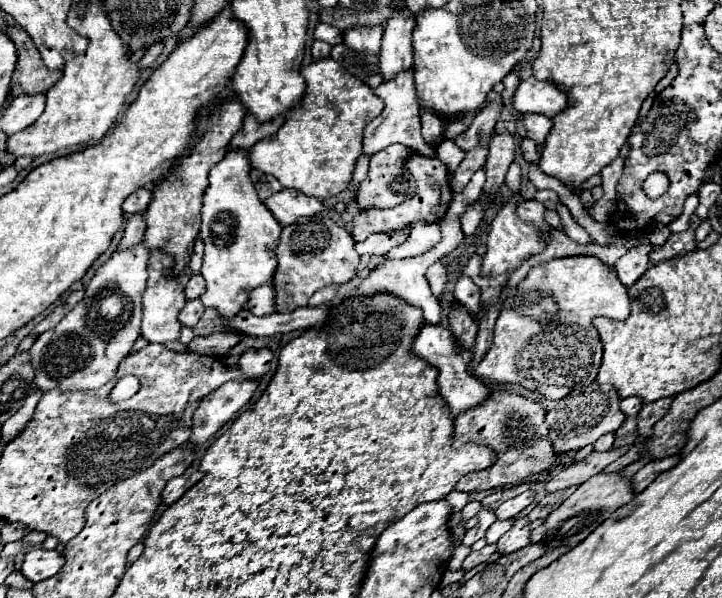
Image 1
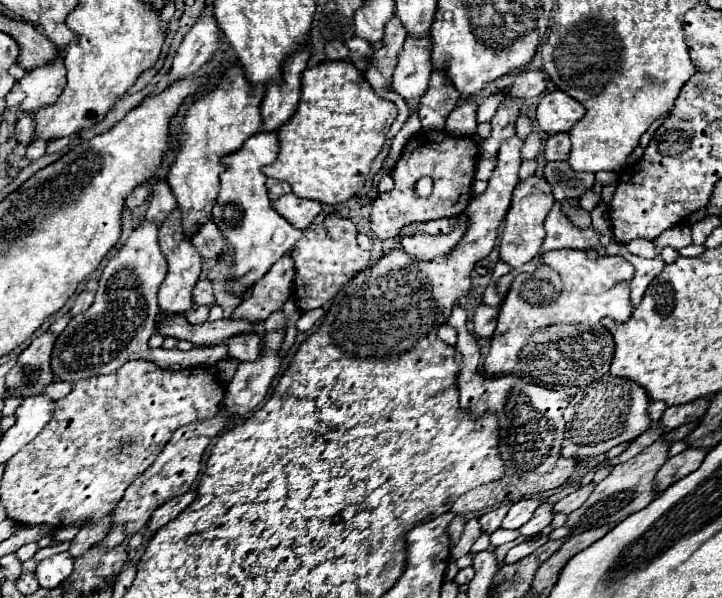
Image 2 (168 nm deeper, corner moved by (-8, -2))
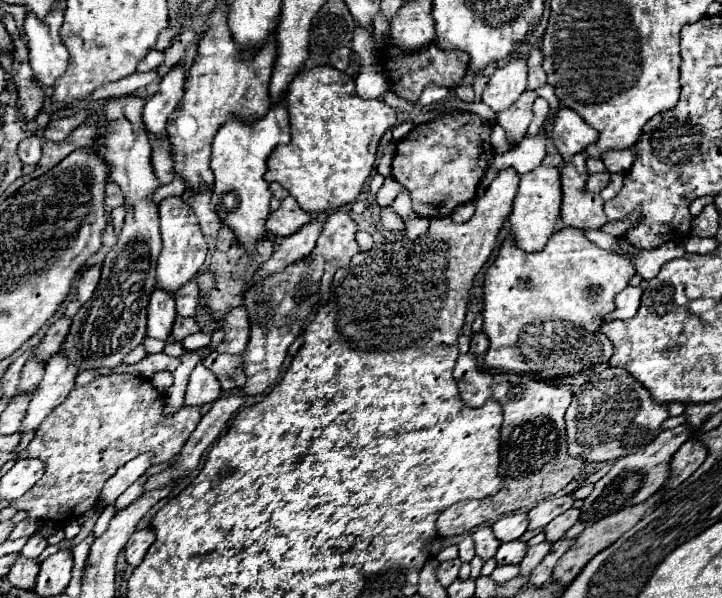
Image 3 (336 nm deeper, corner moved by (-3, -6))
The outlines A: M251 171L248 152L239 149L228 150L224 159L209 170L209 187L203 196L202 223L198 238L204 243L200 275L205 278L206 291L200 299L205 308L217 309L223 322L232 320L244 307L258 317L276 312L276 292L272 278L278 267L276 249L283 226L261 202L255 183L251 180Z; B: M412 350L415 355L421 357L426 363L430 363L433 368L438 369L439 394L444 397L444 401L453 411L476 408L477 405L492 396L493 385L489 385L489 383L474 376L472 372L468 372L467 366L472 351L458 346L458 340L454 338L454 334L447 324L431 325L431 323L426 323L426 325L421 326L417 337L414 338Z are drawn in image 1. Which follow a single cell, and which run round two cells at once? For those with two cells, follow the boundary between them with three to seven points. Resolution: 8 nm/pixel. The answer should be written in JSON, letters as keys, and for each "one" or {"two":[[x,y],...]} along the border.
{"A":{"two":[[271,281],[268,280],[249,293],[247,306]]},"B":"one"}

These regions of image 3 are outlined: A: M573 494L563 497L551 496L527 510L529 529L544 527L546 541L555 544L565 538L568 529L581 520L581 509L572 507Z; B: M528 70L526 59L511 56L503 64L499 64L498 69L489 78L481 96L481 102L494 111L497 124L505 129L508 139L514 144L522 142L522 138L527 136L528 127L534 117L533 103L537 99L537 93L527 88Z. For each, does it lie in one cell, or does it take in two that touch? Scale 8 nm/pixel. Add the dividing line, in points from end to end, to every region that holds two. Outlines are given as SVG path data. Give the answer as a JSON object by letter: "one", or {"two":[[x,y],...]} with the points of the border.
{"A":{"two":[[571,507],[555,516],[544,528]]},"B":{"two":[[526,87],[506,108],[495,113]]}}

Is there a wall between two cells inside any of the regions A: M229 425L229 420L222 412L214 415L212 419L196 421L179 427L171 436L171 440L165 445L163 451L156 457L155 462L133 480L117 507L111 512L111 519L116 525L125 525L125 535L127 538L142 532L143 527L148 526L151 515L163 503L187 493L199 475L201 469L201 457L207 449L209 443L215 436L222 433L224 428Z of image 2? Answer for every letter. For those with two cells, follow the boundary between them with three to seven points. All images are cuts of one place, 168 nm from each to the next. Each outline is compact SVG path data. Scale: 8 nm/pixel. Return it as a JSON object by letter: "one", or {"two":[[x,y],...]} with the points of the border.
{"A":"one"}

